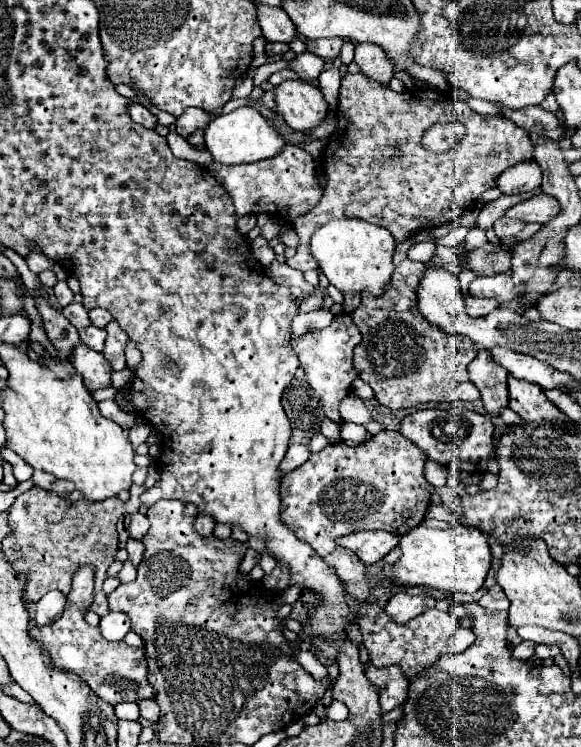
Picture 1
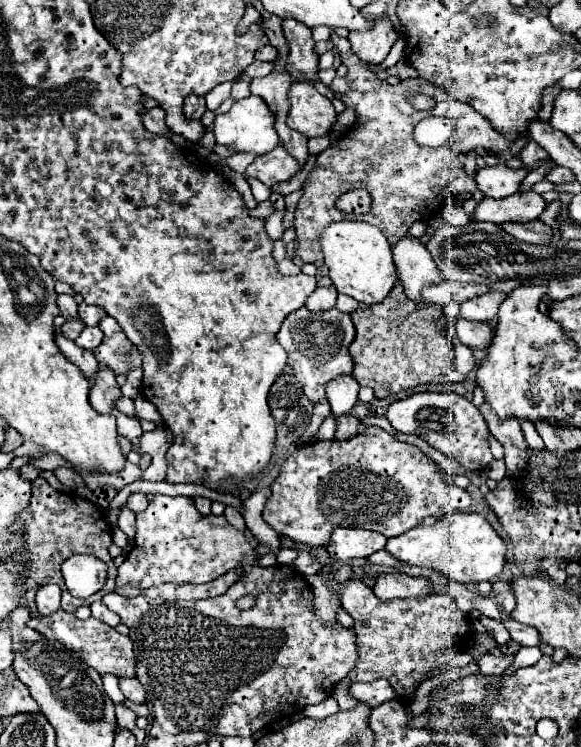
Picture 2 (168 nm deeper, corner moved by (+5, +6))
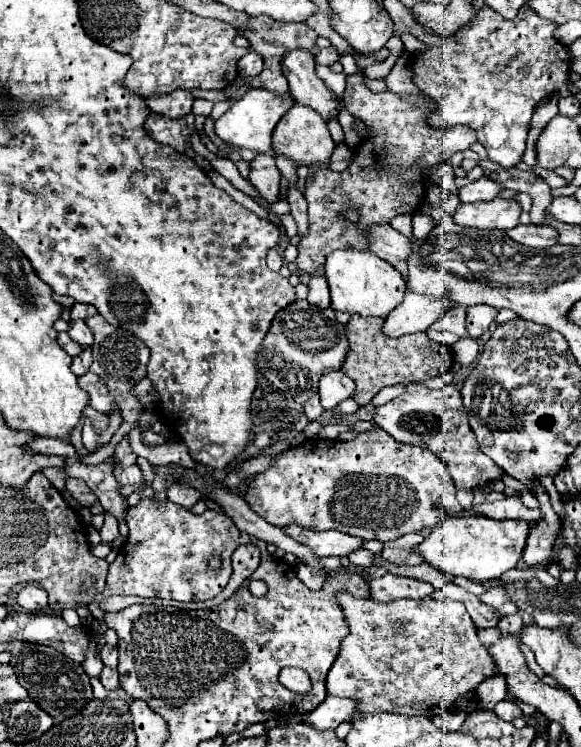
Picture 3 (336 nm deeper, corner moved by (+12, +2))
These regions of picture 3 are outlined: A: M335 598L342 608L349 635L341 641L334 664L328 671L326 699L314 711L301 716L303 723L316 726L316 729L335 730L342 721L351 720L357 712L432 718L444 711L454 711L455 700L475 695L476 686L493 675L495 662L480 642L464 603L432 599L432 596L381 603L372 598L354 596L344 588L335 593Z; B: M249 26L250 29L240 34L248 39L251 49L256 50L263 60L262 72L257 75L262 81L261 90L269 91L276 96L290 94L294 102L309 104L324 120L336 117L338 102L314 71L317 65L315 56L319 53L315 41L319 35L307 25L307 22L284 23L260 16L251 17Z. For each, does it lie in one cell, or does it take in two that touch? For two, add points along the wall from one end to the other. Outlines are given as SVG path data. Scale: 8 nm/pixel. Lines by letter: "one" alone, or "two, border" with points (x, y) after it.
A: two, border (327, 696), (332, 694), (353, 698), (356, 701), (356, 712)
B: two, border (314, 56), (300, 47), (288, 50), (280, 58), (281, 73), (287, 81), (289, 93)

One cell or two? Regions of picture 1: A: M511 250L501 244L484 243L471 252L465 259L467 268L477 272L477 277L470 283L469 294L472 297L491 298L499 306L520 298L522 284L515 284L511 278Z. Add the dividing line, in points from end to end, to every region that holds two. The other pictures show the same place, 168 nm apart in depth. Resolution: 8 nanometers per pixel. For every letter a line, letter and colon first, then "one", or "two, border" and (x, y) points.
A: two, border (477, 276), (489, 275), (495, 272), (504, 272), (510, 276)

